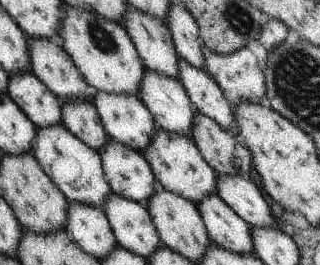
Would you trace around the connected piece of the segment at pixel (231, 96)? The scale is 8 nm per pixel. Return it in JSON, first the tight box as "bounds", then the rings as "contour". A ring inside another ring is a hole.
{"bounds":[201,43,265,109],"contour":[[[203,43],[201,49],[203,68],[215,80],[232,109],[242,99],[262,103],[265,93],[263,69],[246,46],[228,54],[211,51]]]}

